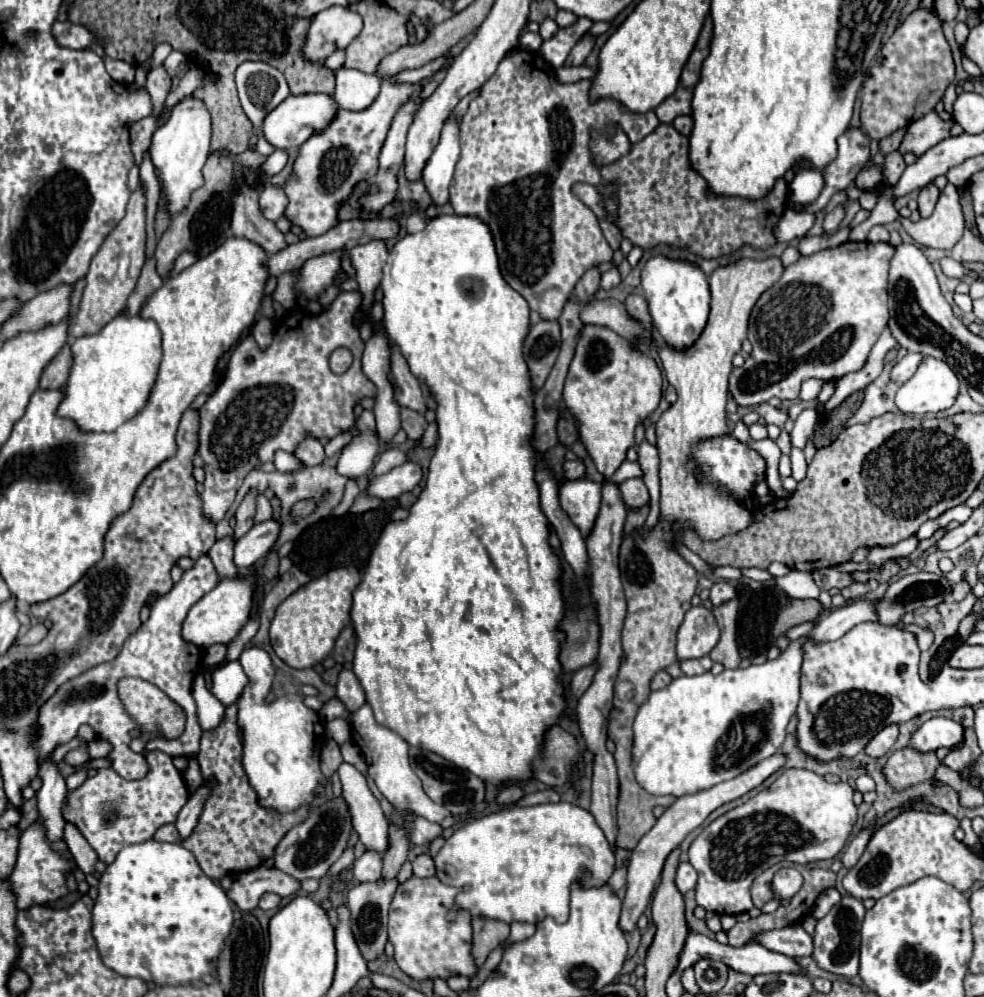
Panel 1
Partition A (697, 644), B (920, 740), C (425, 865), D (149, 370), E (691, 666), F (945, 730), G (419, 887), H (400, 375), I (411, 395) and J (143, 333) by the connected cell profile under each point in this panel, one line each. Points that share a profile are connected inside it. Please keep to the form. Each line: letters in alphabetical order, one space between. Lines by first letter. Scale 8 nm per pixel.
A
B F
C
D J
E
G
H I

